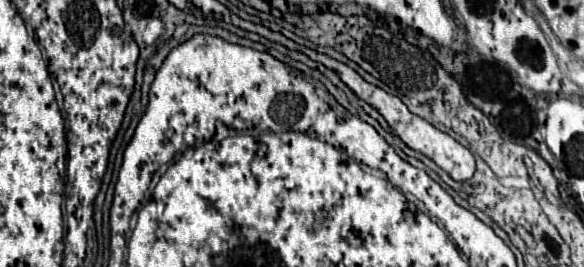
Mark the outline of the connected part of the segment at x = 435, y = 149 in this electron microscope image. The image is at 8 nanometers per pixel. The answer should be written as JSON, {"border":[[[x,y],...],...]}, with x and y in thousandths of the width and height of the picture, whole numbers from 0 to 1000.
{"border":[[[562,225],[558,247],[568,255],[568,262],[582,285],[582,300],[586,300],[616,375],[627,375],[634,397],[640,397],[640,404],[658,434],[658,449],[668,464],[668,479],[675,487],[675,502],[678,502],[699,554],[705,554],[705,562],[712,562],[712,569],[733,584],[733,592],[736,592],[740,607],[747,607],[760,644],[767,644],[767,652],[774,659],[774,674],[781,674],[781,682],[798,682],[801,667],[808,667],[815,622],[812,622],[812,584],[808,584],[808,569],[805,569],[801,554],[795,554],[788,532],[781,532],[781,524],[777,524],[774,509],[767,509],[764,494],[753,494],[750,479],[743,479],[740,464],[733,464],[726,442],[709,434],[709,427],[688,390],[685,367],[678,367],[678,360],[658,345],[658,337],[647,330],[647,322],[630,315],[616,277],[610,277],[610,270],[606,270],[603,255],[596,255],[592,240],[575,232],[575,225]]]}

